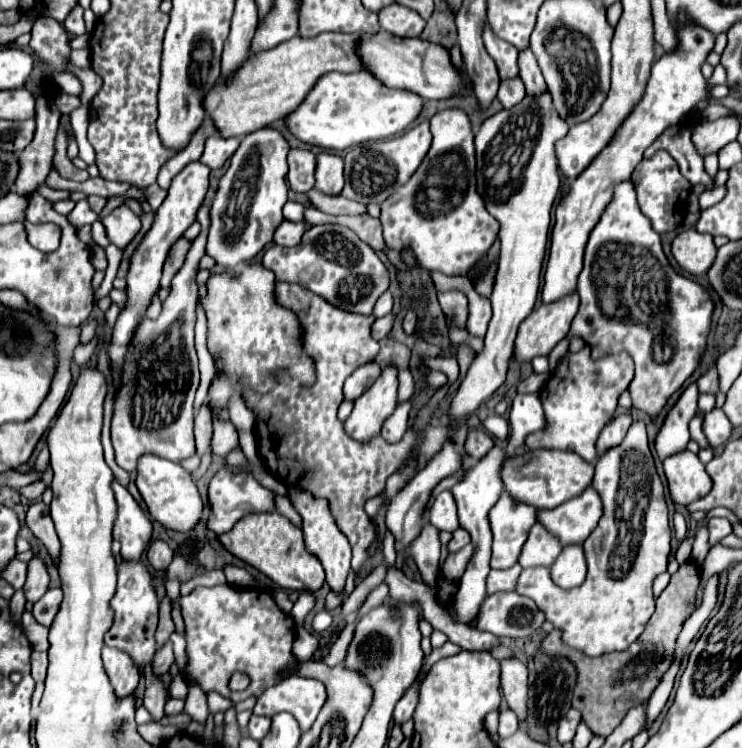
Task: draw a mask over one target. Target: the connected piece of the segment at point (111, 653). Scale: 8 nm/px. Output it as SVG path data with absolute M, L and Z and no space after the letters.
M104 647L102 661L116 697L128 697L130 693L134 693L140 675L136 665L132 665L132 659L126 653L120 653L118 649Z

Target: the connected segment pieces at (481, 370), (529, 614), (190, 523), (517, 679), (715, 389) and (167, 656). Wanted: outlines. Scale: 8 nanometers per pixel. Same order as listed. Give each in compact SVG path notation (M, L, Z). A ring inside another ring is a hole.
M544 93L544 97L526 95L524 101L514 109L502 109L500 113L488 117L476 133L474 145L478 161L478 193L484 199L488 213L500 223L498 237L502 241L502 251L498 259L494 291L490 297L492 319L484 339L484 351L476 355L458 393L452 397L452 419L474 413L504 383L508 359L514 351L518 325L534 309L548 243L550 209L560 187L554 143L566 133L568 123L560 121L560 117L556 117L556 111L552 111L550 115L548 93ZM534 119L538 119L540 123L538 131L534 131Z
M496 593L484 599L478 613L478 629L496 637L528 637L542 627L544 613L536 603L518 593Z
M152 455L140 457L136 485L138 485L142 499L146 501L150 517L154 521L162 523L162 527L186 533L186 531L192 531L198 525L198 521L202 519L202 511L204 511L202 497L190 477L190 473L184 471L178 463L164 461L164 459L152 457Z
M518 659L500 661L502 667L502 693L508 707L516 713L518 723L528 717L528 671Z
M708 369L700 379L698 379L698 389L700 393L712 393L716 397L716 407L720 409L726 401L726 393L720 391L720 383L718 383L718 373L716 369Z
M166 643L166 645L164 645L164 647L154 655L154 659L152 659L152 671L154 671L154 675L164 677L164 675L168 673L168 667L172 665L172 661L174 661L172 645Z

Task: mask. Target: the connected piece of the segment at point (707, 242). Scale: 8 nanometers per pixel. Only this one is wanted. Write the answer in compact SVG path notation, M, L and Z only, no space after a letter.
M688 229L682 231L680 235L676 235L676 239L672 241L672 255L678 261L678 265L688 271L690 275L706 275L708 269L712 267L714 259L716 259L716 245L712 241L712 237L708 233L698 233L696 229Z

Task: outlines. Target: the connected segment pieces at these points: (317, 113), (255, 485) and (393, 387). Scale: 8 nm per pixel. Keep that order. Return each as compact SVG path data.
M356 71L356 73L348 73L348 75L326 73L316 81L316 85L304 97L300 107L296 107L296 111L292 111L284 117L284 125L298 141L302 141L306 145L322 147L328 151L344 151L352 145L360 145L366 141L380 141L380 139L388 139L392 135L402 133L418 117L420 109L422 109L420 95L408 93L402 89L388 89L386 85L382 85L376 77L372 77L366 71Z
M220 469L208 485L208 499L210 499L210 505L212 505L210 517L208 517L208 527L214 533L222 535L222 533L230 531L248 513L274 511L274 497L276 497L276 493L262 487L250 471L248 473L230 473L228 469Z
M390 363L382 369L372 389L368 389L360 399L354 401L354 411L346 419L348 435L356 437L358 441L368 441L368 437L380 433L388 413L396 409L396 393L398 393L398 367Z

